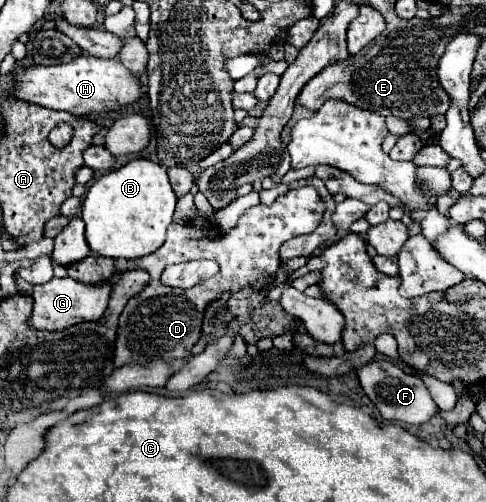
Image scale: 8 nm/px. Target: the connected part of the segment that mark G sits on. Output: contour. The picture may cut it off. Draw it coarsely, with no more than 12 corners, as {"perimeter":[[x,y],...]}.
{"perimeter":[[70,277],[34,285],[30,325],[62,331],[98,321],[110,281]]}

